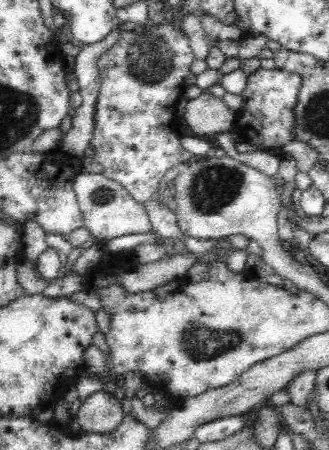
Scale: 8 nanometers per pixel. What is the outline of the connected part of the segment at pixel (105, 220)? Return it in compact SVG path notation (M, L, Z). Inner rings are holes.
M80 173L74 177L73 189L74 194L76 194L78 207L83 215L85 227L88 228L89 232L99 240L106 241L126 234L153 232L152 224L150 224L148 220L148 214L145 210L145 207L142 206L142 204L137 204L136 200L134 200L132 196L128 195L120 183L117 183L110 178L106 178L103 174L94 175L92 173Z

